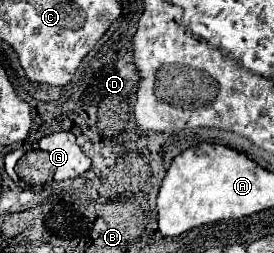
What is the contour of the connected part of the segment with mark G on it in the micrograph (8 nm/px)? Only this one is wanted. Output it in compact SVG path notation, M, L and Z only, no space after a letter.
M56 132L38 142L34 150L28 150L16 164L16 174L30 186L44 186L46 182L60 182L66 178L76 178L90 168L90 160L84 156L82 148L76 144L76 136L70 132Z

